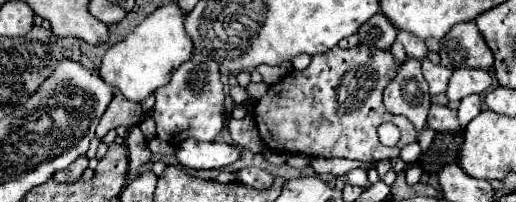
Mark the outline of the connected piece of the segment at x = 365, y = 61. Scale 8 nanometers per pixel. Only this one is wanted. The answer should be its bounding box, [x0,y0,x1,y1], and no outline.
[254,45,416,163]

